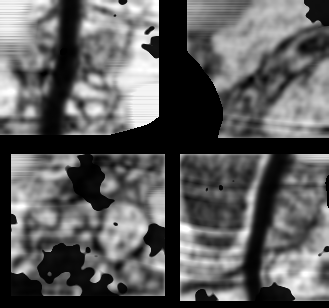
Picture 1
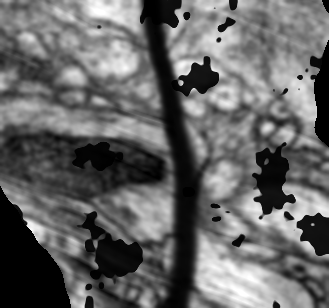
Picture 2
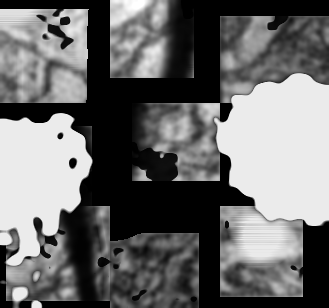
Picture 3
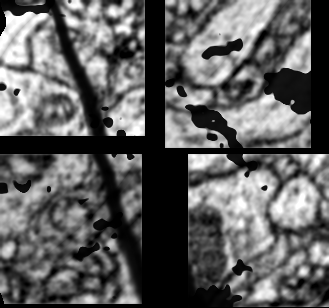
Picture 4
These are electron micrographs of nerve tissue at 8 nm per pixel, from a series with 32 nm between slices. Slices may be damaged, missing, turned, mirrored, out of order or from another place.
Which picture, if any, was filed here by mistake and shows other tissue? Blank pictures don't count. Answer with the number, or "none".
none

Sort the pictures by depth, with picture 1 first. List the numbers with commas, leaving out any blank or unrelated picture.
1, 4, 3, 2

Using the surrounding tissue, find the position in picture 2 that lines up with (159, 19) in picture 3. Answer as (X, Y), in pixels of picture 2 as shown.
(269, 248)

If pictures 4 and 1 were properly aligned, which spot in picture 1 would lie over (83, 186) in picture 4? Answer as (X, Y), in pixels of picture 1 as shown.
(273, 251)

